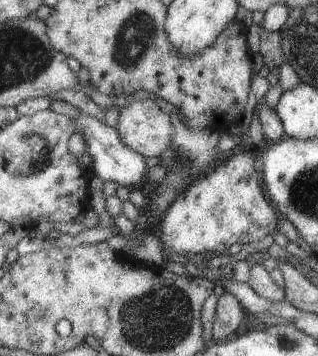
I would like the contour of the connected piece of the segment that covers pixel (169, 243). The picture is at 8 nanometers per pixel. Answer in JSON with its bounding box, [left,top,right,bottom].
[161,148,276,255]

